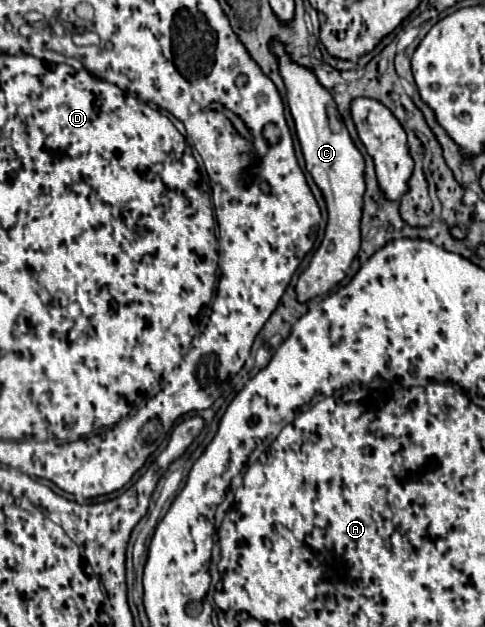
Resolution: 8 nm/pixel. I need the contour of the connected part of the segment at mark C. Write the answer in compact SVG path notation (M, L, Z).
M272 43L272 51L280 63L280 75L288 89L288 107L296 123L296 135L302 145L306 169L324 195L328 207L328 225L324 241L314 253L308 269L298 277L296 293L298 301L308 301L316 295L330 291L350 271L350 263L360 249L360 213L364 197L364 157L352 143L344 121L336 109L332 95L312 77L312 71L296 65L284 53L280 43Z

